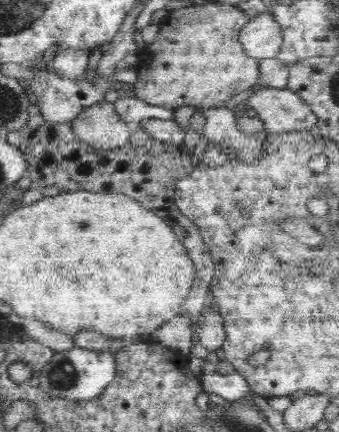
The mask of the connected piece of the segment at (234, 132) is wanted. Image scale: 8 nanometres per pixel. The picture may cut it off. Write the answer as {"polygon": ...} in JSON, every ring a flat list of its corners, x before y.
{"polygon":[[225,106,203,109,206,126,205,139,209,143,223,147,223,151,231,159,239,159,245,163,257,163,263,154,263,143,266,142,268,131,245,134,235,123,234,112]]}

